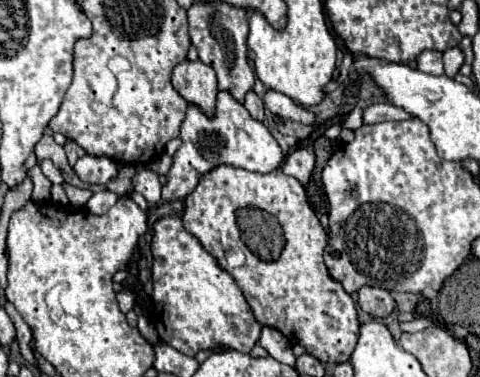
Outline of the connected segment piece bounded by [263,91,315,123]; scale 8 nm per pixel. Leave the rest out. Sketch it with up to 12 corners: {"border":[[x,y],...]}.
{"border":[[267,91],[265,107],[283,119],[313,123],[315,115],[283,93]]}

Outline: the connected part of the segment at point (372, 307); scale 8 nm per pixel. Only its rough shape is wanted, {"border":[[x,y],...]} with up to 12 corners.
{"border":[[363,285],[357,303],[371,317],[387,317],[395,301],[387,289]]}

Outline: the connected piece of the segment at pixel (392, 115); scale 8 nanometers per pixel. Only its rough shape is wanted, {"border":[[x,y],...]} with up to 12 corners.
{"border":[[371,105],[363,123],[403,121],[413,115],[395,105]]}

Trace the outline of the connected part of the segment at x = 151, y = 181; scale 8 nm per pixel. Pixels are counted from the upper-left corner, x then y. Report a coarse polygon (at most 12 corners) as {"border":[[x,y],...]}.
{"border":[[153,169],[133,177],[133,187],[147,203],[161,201],[161,183]]}

